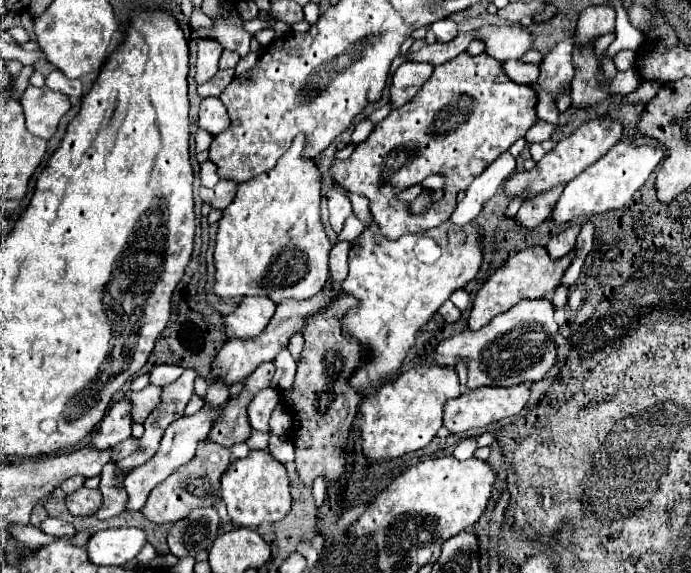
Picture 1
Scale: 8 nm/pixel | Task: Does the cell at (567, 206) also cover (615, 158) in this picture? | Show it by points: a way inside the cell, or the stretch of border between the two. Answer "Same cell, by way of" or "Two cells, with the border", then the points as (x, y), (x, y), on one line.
Same cell, by way of (594, 180)

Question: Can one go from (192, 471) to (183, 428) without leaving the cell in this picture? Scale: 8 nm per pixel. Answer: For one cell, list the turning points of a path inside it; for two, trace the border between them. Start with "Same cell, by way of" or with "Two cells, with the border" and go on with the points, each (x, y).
Two cells, with the border (156, 486), (163, 482), (165, 478), (168, 478), (168, 475), (175, 473), (175, 470), (190, 462), (195, 457), (198, 445), (202, 441), (206, 441)

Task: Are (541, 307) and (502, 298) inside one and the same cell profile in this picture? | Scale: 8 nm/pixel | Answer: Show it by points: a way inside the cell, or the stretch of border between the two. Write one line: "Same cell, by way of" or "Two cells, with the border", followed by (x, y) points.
Two cells, with the border (468, 329), (478, 330), (483, 328), (495, 316), (507, 312), (507, 310), (510, 310), (523, 298), (551, 298)

